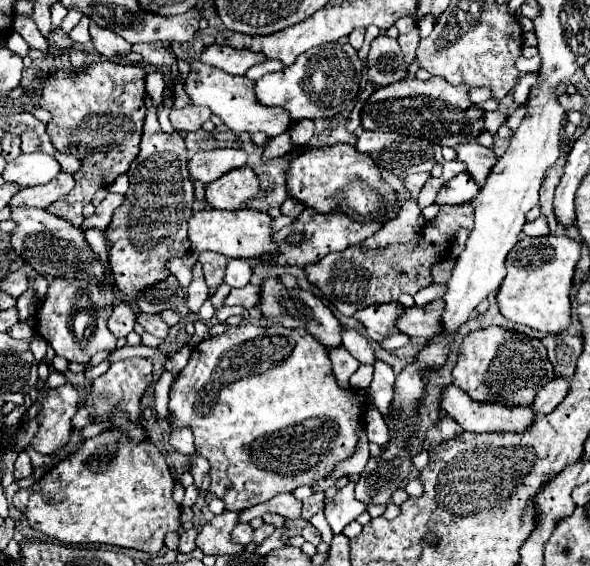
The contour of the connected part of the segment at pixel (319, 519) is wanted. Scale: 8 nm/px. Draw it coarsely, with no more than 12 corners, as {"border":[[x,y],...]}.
{"border":[[324,510],[309,521],[321,533],[322,541],[330,546],[333,533],[325,520]]}

